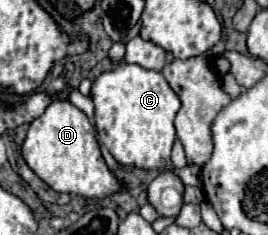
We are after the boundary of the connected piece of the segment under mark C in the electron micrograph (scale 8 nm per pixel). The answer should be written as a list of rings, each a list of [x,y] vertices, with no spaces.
[[[121,63],[111,71],[103,71],[91,83],[91,99],[95,105],[95,129],[99,133],[99,141],[121,165],[135,165],[137,169],[171,167],[169,157],[175,141],[173,119],[181,101],[161,73]]]

